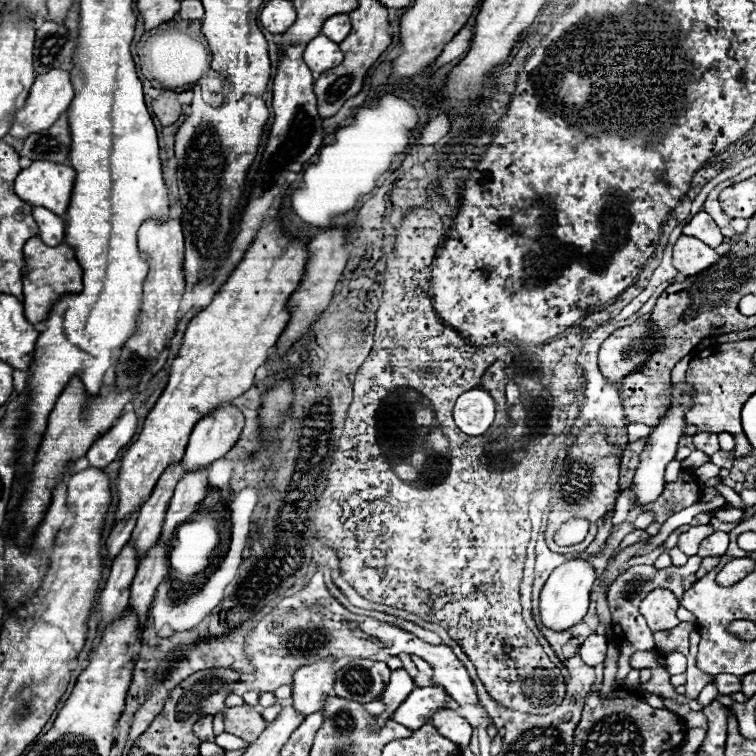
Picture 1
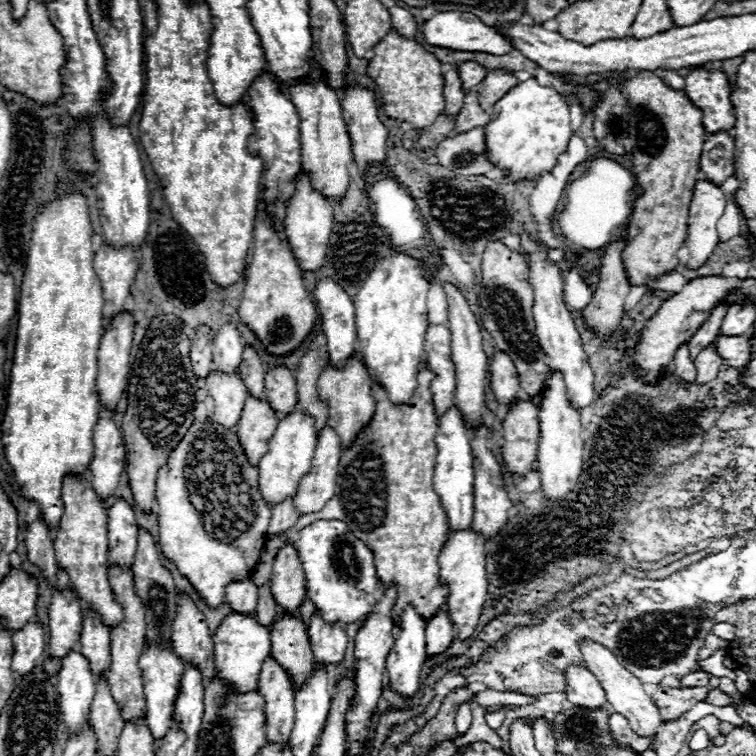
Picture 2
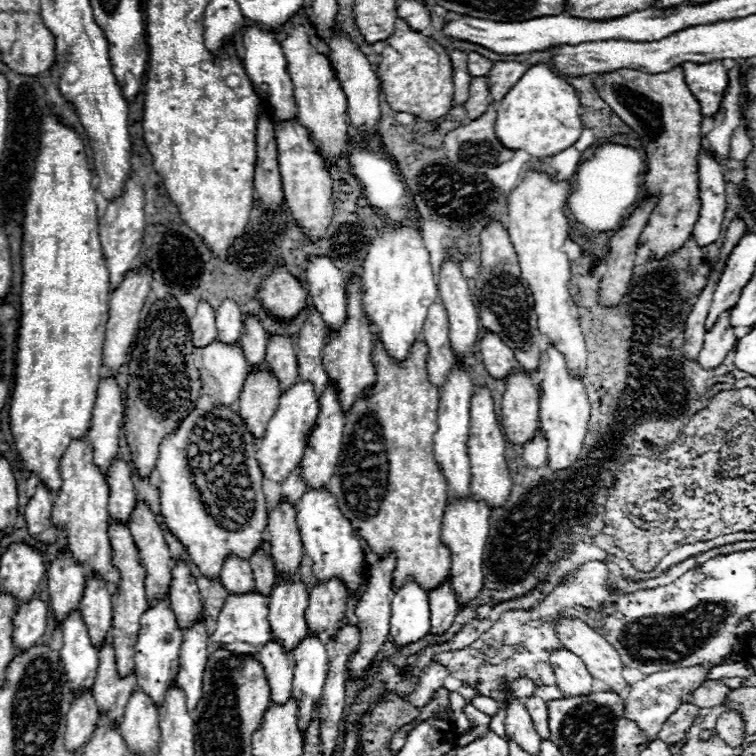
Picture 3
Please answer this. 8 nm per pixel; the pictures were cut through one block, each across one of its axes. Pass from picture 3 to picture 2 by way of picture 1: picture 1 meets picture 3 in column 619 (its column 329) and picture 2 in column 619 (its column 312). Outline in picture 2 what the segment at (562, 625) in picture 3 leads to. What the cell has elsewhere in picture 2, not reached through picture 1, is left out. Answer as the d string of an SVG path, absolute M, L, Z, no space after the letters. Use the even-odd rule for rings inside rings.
M582 640L580 642L580 652L582 652L582 658L586 662L586 666L594 672L594 676L600 680L600 686L604 688L606 692L606 700L608 704L614 708L614 712L620 712L624 714L628 720L630 720L630 726L640 734L640 736L652 736L656 734L658 726L664 722L656 704L652 702L652 698L642 690L642 682L632 674L628 672L618 660L616 656L604 648L602 644L598 642L592 642L592 640Z

